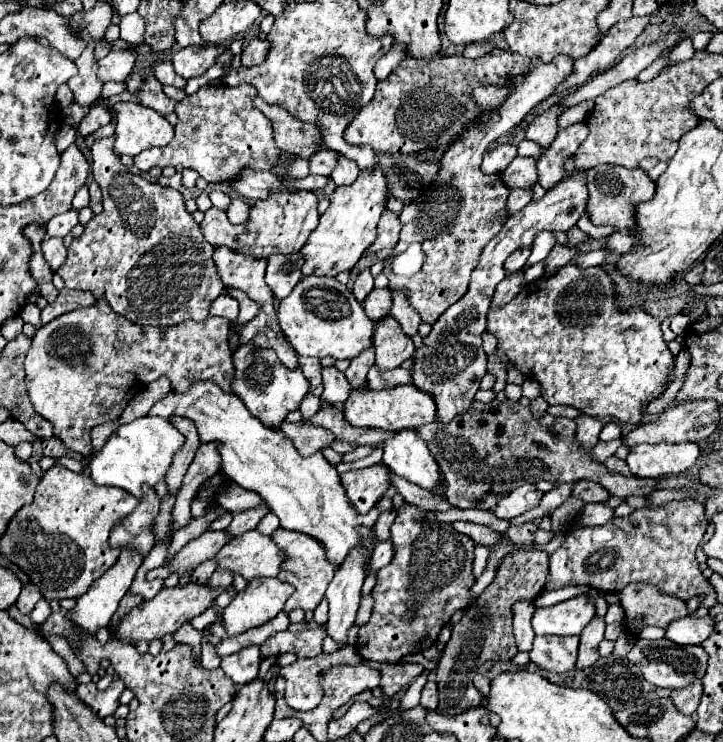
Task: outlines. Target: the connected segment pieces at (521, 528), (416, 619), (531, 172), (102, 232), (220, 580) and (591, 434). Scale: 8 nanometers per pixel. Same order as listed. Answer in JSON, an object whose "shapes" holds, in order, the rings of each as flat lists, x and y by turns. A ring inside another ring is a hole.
{"shapes":[[[528,523,528,525,514,525,514,527,508,529,506,537,508,537,512,543,516,543,516,545,530,545,530,543,534,541,532,533,534,533,536,529,538,529,538,527,532,525,532,523]],[[404,501,398,509,398,515,390,527,392,543,394,543,394,559,376,573,376,585,372,589,374,607,372,617,366,625,358,629,356,649,366,661,376,663,398,663,408,653,418,653,436,643,440,629,448,623,450,615,458,609,466,609,472,601,470,587,474,585,472,561,474,561,474,541,466,535,460,535,448,523,428,523,428,511,420,511,420,507,412,507]],[[516,157,502,173,508,189,528,189,536,183,536,161,532,157]],[[104,137,92,145,92,175,102,189,104,211,94,215,84,233,72,239,68,245,68,259,60,267,58,275,68,289,92,291,96,299,106,299,108,305,132,323,170,327,184,321,204,321,208,317,210,303,224,293,224,285,216,275,212,259,214,247,200,233,198,223,184,207,184,199,176,189,152,185,140,175,130,173,120,165,120,157,112,151,114,137]],[[216,569,216,571,214,571,214,575,210,577,208,585,210,585,210,587,214,587,214,585,216,585,218,589,222,589,222,591,224,591,224,589,228,589,228,587,232,585,232,573,230,573,230,571,220,571,220,569]],[[578,415,576,419,576,425,578,425,578,435,576,439,580,441,580,445,584,447,594,447,598,443,598,433,602,431,602,423,594,417,586,417,586,415]]]}

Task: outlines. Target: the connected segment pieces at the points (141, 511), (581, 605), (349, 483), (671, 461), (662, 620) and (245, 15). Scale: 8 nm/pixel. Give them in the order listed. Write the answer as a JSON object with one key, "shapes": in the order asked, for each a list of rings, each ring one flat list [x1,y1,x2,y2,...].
{"shapes":[[[144,487,144,499,140,499,138,507,126,515,120,525,110,533,110,543,118,547,134,547,142,555,148,555,152,545,154,545,154,533,152,533,152,523,154,517,158,515,160,509,160,497,152,487]],[[580,595,552,607,536,609,532,627,536,635,580,635,582,627,592,621,594,613,594,601]],[[384,463,348,471,340,475,340,483,344,483,344,491,348,491,348,501,356,511,368,513,390,487,390,469]],[[640,443,628,455,630,473,636,477,666,477,688,471,700,449,696,443]],[[630,583,624,587,620,591,620,605,624,605,628,621,642,617,642,627,656,625,666,629,670,621,688,615,688,607,682,599,672,599,670,595,656,591,650,583]],[[252,1,222,3,214,15,200,21,200,35,206,43,222,45,244,33,258,19,260,7]]]}

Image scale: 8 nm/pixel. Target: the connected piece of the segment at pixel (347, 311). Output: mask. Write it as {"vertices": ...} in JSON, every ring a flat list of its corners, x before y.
{"vertices":[[304,277,294,291,282,299,278,307,278,321,286,339,304,357,334,357,354,359,372,345,374,321,364,313,352,291,334,277]]}

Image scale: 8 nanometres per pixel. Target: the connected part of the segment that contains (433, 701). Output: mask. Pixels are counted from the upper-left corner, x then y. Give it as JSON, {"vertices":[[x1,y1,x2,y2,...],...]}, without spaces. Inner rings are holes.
{"vertices":[[428,681,426,687,422,689,422,699,420,705,428,711,436,711,438,709,438,691,436,691,436,683]]}

